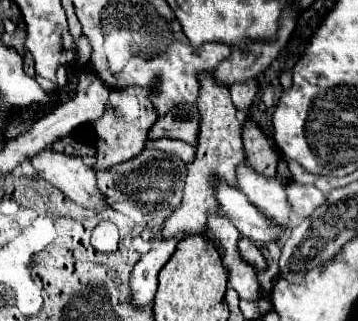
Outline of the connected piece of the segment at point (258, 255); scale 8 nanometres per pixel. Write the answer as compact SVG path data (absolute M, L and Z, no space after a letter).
M242 237L240 243L238 243L238 247L240 247L242 257L244 257L250 265L256 265L258 269L266 269L266 267L268 267L268 263L266 263L260 247L256 247L248 237Z

